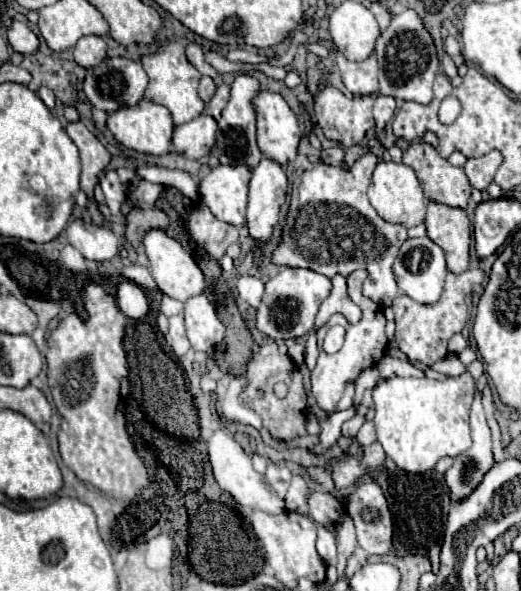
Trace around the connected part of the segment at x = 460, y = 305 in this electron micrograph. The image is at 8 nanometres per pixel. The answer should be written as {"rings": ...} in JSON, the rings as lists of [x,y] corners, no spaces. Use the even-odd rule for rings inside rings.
{"rings":[[[467,270],[463,274],[447,274],[445,290],[443,296],[439,298],[437,304],[417,304],[409,296],[401,294],[395,298],[391,304],[395,312],[395,340],[399,350],[407,356],[409,362],[417,362],[423,366],[431,366],[433,362],[441,360],[447,356],[447,340],[455,334],[461,332],[467,324],[469,318],[469,298],[473,296],[473,286],[475,282],[483,282],[485,272],[483,270]]]}

